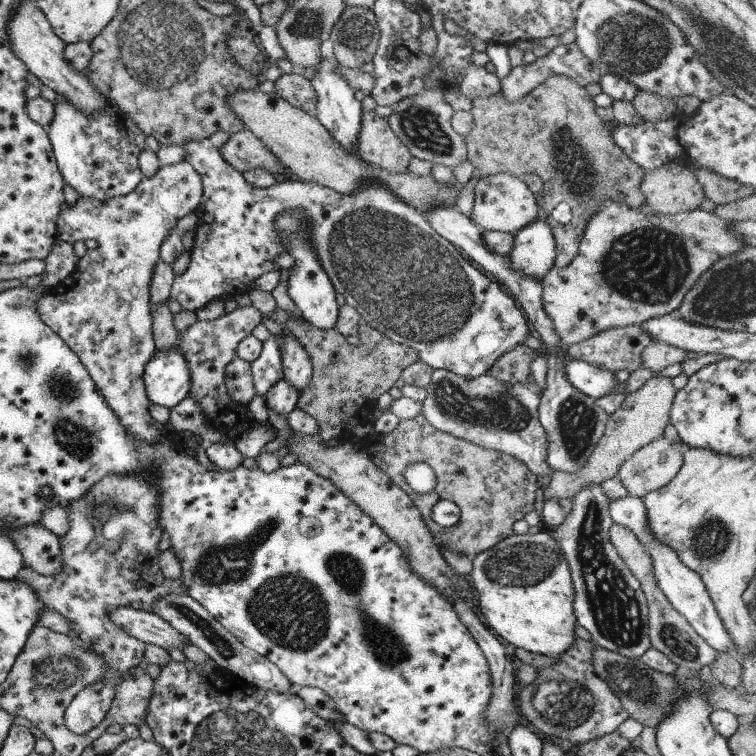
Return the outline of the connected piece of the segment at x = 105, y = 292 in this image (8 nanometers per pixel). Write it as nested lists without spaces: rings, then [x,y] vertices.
[[[187,162],[159,167],[159,170],[149,178],[141,177],[139,184],[125,196],[111,197],[105,202],[79,196],[72,206],[64,201],[55,220],[57,236],[67,244],[77,240],[95,240],[97,247],[87,249],[77,261],[75,270],[69,279],[60,282],[55,290],[43,292],[37,302],[37,316],[48,326],[67,348],[79,359],[91,377],[97,392],[105,400],[107,408],[117,416],[119,424],[137,440],[147,444],[157,444],[167,440],[167,433],[172,432],[173,426],[155,422],[149,416],[150,400],[146,397],[141,376],[145,364],[154,353],[152,339],[152,318],[149,306],[148,286],[153,274],[153,268],[160,259],[159,247],[167,234],[176,231],[175,224],[179,218],[195,212],[201,204],[202,184],[195,169]]]

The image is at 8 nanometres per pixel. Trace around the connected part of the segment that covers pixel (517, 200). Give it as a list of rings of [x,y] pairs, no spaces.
[[[507,173],[480,176],[474,186],[473,193],[474,201],[469,216],[482,231],[516,233],[523,226],[527,226],[535,220],[535,214],[537,214],[535,197],[523,183],[521,177],[511,176]]]

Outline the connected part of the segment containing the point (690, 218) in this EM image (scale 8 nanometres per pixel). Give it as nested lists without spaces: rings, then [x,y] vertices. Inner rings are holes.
[[[613,200],[606,201],[595,210],[595,214],[591,214],[591,218],[587,221],[582,238],[578,242],[579,250],[573,257],[573,260],[565,268],[551,267],[551,270],[541,279],[541,306],[543,306],[543,312],[547,314],[549,320],[551,320],[551,324],[553,324],[553,332],[555,332],[556,336],[559,336],[559,344],[565,350],[572,344],[579,343],[589,338],[589,336],[599,334],[601,330],[607,330],[607,328],[613,327],[621,328],[627,325],[639,325],[645,322],[645,320],[649,320],[649,318],[669,314],[671,310],[675,310],[681,304],[681,300],[683,300],[687,291],[695,284],[696,279],[707,268],[714,262],[717,262],[717,260],[739,252],[743,246],[744,244],[741,242],[741,238],[735,236],[729,230],[728,222],[725,222],[723,218],[719,218],[719,216],[715,216],[715,214],[705,212],[699,208],[671,215],[654,212],[645,203],[640,208],[631,208],[628,204],[623,204],[623,202],[617,204]]]

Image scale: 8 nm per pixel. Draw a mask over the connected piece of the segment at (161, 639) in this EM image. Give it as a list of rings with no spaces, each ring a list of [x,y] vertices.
[[[120,606],[111,610],[107,616],[125,634],[141,643],[153,644],[163,648],[163,650],[175,648],[180,651],[183,645],[189,644],[189,640],[183,634],[179,634],[175,628],[171,628],[165,620],[159,618],[155,613]]]

